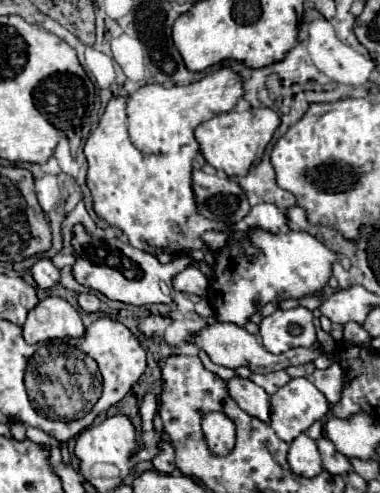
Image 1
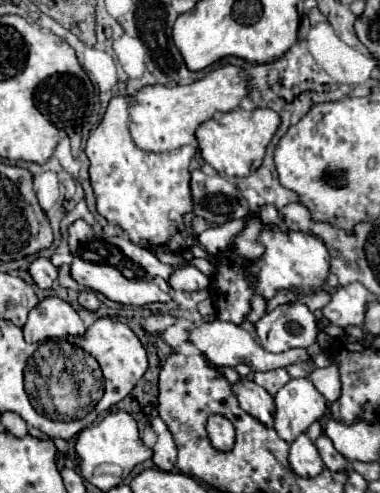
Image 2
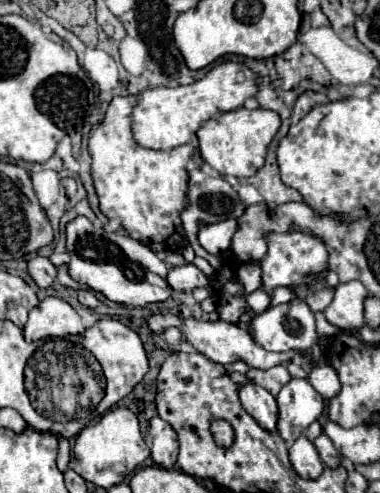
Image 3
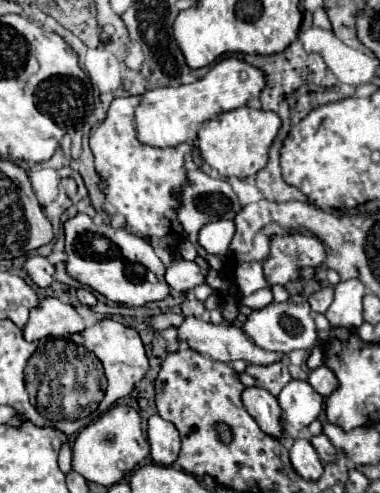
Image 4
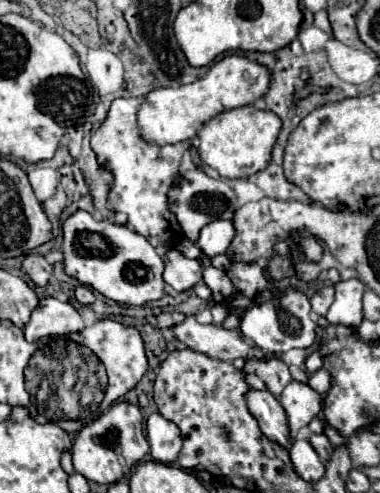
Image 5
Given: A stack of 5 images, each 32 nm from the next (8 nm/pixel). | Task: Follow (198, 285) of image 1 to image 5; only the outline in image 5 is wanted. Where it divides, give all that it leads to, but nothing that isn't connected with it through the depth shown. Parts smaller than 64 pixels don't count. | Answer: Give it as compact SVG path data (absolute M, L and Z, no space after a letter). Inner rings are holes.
M172 248L168 252L168 264L164 270L164 280L176 292L190 290L202 280L202 266L198 260L190 260L190 258L182 256L182 252Z

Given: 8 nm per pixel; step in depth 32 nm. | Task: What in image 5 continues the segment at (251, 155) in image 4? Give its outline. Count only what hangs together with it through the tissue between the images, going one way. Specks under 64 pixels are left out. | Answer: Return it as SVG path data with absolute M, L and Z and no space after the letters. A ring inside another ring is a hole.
M254 106L226 110L206 122L198 132L198 154L202 162L218 170L222 178L248 178L270 164L270 152L280 126L280 118L270 110L256 110Z

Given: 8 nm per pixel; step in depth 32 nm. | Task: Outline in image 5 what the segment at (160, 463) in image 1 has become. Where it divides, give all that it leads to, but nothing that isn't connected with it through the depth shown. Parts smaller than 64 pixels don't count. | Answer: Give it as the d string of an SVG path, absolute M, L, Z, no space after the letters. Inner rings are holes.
M158 412L148 418L148 442L150 442L150 454L156 462L162 464L174 464L178 458L178 452L182 448L180 430L174 422L162 418Z

